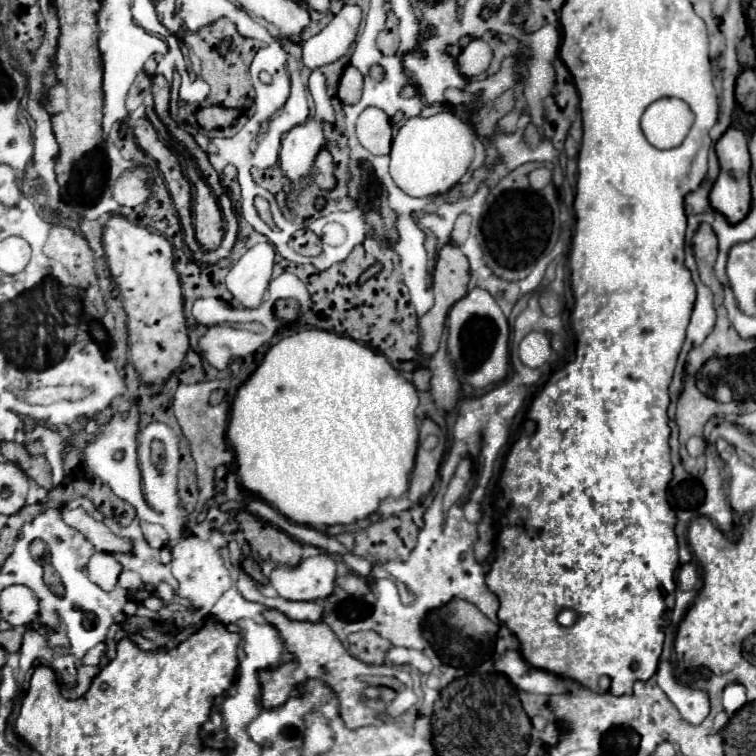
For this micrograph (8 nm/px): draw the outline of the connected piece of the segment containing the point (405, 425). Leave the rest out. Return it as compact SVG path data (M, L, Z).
M313 326L301 328L271 344L257 370L235 392L227 440L235 452L239 482L297 524L351 526L377 512L383 500L401 498L409 490L419 448L417 406L417 388L369 344Z

